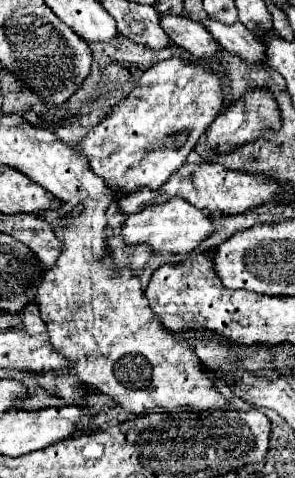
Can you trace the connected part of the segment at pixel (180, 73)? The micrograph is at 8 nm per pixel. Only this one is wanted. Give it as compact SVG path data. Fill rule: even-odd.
M171 57L147 69L129 97L113 107L75 149L87 155L91 169L105 179L117 199L139 187L159 189L181 167L221 109L221 77L203 65L183 61L183 57ZM185 129L189 131L189 139L183 147L175 149L173 137Z

